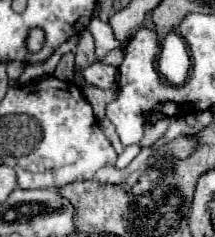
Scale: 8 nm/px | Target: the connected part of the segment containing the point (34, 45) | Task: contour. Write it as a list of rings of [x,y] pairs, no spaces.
[[[32,28],[26,38],[28,52],[38,52],[42,46],[44,46],[44,32],[40,28]]]

